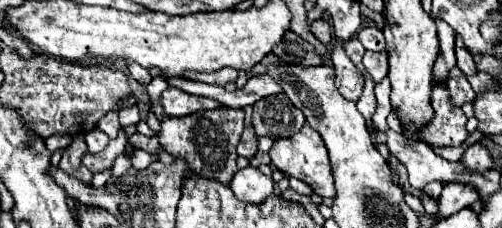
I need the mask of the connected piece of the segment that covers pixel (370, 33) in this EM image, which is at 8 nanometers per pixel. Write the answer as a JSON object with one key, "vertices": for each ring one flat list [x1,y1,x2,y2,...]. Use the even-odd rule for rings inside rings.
{"vertices":[[367,26,367,28,361,28,359,34,357,34,359,42,365,46,365,50,371,50,371,52,383,52,385,50,385,38,383,38,383,32,375,26]]}

